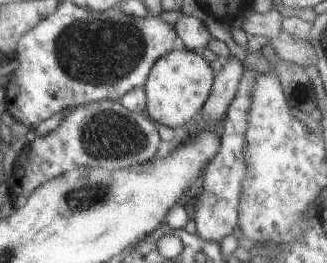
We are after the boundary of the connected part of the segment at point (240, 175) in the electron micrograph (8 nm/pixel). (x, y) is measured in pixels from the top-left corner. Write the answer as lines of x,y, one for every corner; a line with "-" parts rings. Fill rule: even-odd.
244,69
237,93
221,123
218,152
213,159
210,159
207,168
201,175
203,176
203,191
199,195
197,213
192,216
195,220
196,234
207,241
220,242
228,235
237,234
238,201
240,200
241,184
248,168
244,156
246,129
248,128
247,116
251,107
251,86
257,74
258,72
253,69

